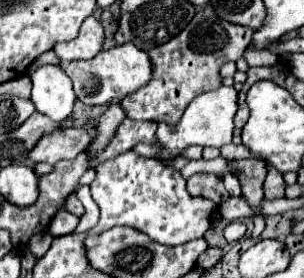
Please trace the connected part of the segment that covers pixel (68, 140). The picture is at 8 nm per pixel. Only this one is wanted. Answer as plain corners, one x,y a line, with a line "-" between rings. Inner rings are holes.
64,129
64,131
56,131
52,135
46,137
46,141
40,141
40,145
36,145
36,149
32,149
30,153
30,161
34,163
58,163
62,159
74,159
78,153
86,151
90,145
92,137
88,133
84,133
84,129

